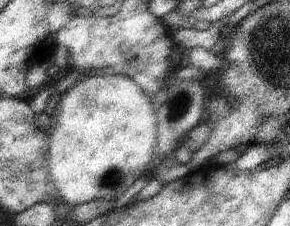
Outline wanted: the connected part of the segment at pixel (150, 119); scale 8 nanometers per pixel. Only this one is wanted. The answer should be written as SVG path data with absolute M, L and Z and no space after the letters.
M101 71L99 77L83 77L77 85L69 87L59 103L59 115L55 117L55 127L49 129L49 151L47 165L53 187L57 189L65 205L77 207L93 199L119 199L127 187L137 179L153 171L155 151L157 151L157 111L151 99L125 75L113 75Z

